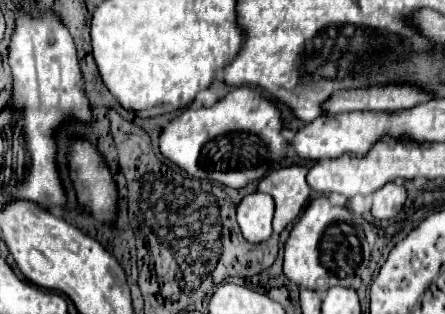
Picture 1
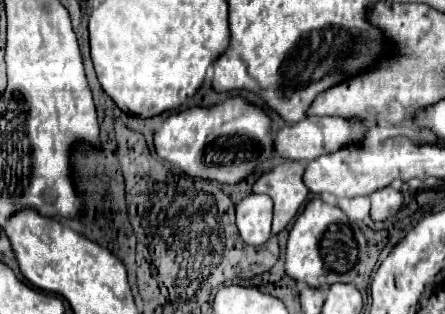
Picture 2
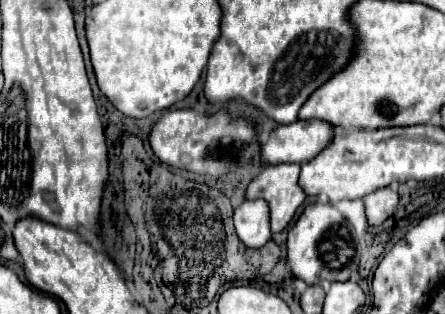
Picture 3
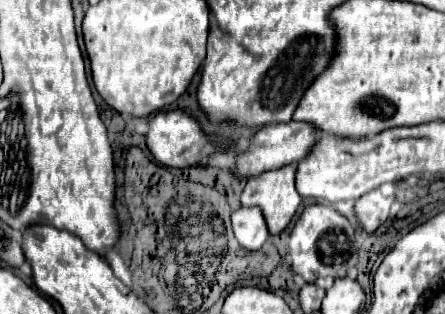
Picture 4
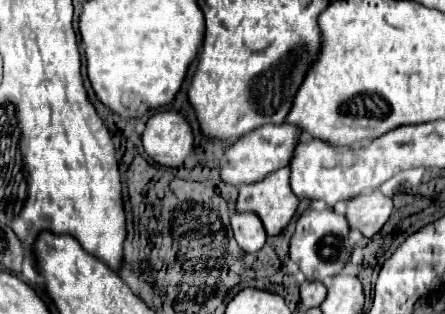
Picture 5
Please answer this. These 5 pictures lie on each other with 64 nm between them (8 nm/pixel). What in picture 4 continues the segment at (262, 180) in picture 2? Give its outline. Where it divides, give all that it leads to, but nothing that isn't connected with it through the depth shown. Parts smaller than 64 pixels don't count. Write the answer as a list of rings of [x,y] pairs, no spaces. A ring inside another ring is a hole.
[[[282,166],[262,172],[246,182],[242,206],[260,206],[270,234],[280,234],[296,214],[302,196],[296,186],[296,166]]]

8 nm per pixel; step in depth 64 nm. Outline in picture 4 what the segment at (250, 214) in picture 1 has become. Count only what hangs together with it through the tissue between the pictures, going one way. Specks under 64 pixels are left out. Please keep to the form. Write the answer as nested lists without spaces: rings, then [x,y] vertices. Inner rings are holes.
[[[258,206],[238,208],[232,214],[232,226],[234,226],[236,240],[246,250],[260,250],[262,244],[266,242],[266,238],[270,236],[270,232],[266,228],[264,214],[262,214],[262,210]]]

